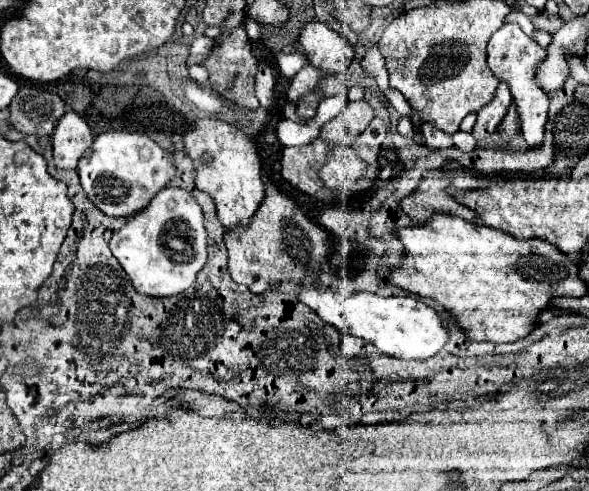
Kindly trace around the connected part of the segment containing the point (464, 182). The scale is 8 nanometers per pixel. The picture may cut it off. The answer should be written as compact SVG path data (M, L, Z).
M425 169L419 187L401 199L401 211L411 221L425 221L433 209L453 213L465 221L475 221L475 213L471 209L457 203L451 195L445 193L445 187L449 185L457 189L479 189L485 187L485 181L481 177L469 175L465 169Z

